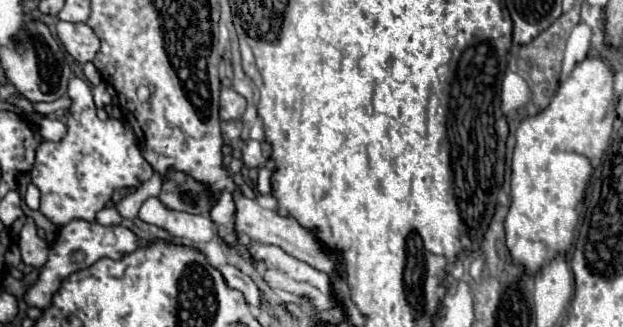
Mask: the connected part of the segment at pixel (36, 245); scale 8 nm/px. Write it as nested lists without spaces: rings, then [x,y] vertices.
[[[26,217],[26,223],[20,231],[20,253],[24,265],[42,267],[48,259],[48,243],[36,235],[36,225],[32,217]]]

